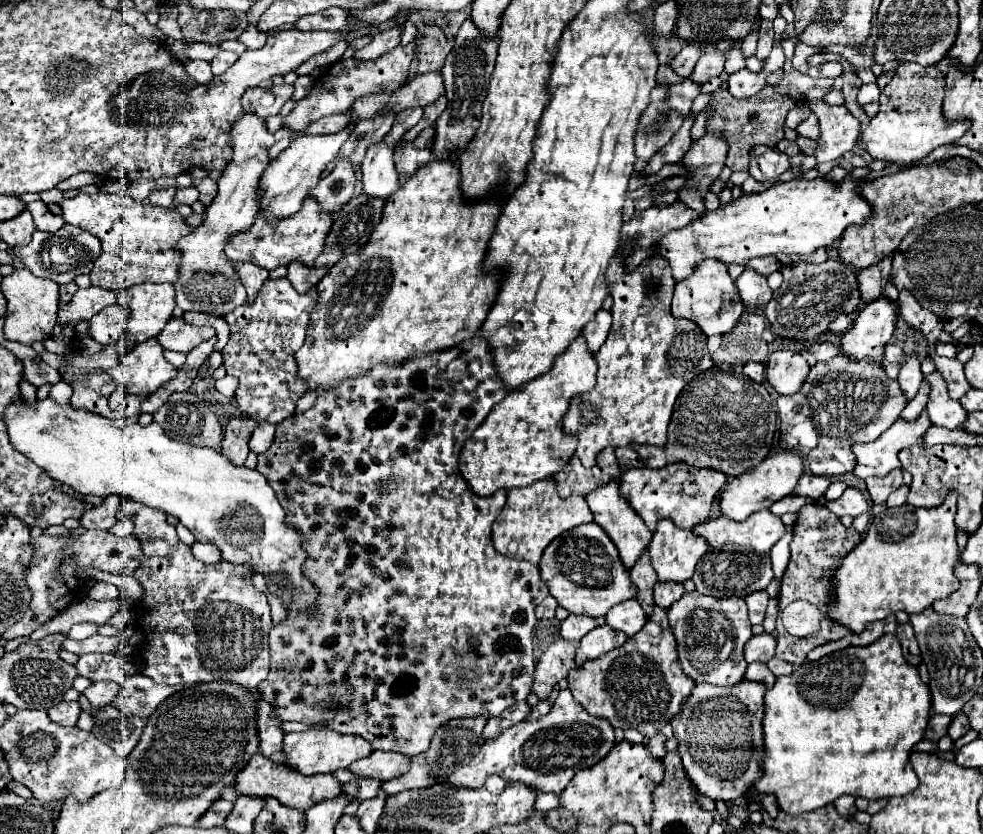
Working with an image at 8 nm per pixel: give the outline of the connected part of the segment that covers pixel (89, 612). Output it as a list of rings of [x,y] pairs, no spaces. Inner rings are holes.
[[[88,597],[82,601],[74,601],[68,605],[68,609],[60,611],[56,617],[42,623],[30,635],[30,639],[38,641],[38,639],[44,639],[46,635],[52,635],[52,633],[70,631],[72,625],[82,623],[82,621],[92,621],[96,625],[104,625],[118,611],[118,607],[120,607],[120,601],[92,601]]]

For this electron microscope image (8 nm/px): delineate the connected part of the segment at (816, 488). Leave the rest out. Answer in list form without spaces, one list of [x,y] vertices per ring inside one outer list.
[[[804,473],[804,475],[798,479],[798,485],[796,485],[796,489],[792,491],[792,495],[816,499],[816,497],[820,497],[820,495],[826,493],[828,485],[830,485],[830,479],[828,479],[828,477],[816,477],[816,475],[812,475],[812,473]]]

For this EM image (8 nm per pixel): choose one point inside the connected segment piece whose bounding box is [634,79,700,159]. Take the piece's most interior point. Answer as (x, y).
(669, 107)

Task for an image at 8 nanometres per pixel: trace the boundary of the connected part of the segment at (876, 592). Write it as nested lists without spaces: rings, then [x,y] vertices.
[[[948,493],[946,501],[940,507],[932,509],[912,509],[910,505],[884,509],[868,527],[864,539],[842,559],[840,567],[834,571],[832,585],[832,601],[828,605],[828,613],[832,621],[850,629],[852,633],[860,633],[866,623],[874,623],[886,619],[896,611],[920,613],[930,607],[938,599],[946,599],[954,593],[960,583],[954,577],[954,567],[960,563],[958,545],[956,545],[956,493]]]

